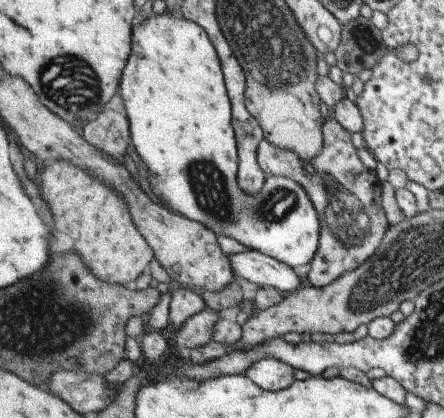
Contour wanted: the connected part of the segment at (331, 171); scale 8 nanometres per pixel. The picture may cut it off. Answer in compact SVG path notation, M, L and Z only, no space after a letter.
M335 117L325 118L323 130L325 140L323 152L317 158L313 158L311 168L307 167L307 162L303 162L303 158L297 152L278 148L266 139L263 140L258 149L258 162L263 168L263 172L268 177L278 175L299 182L318 210L321 219L322 238L320 239L318 254L311 262L311 274L308 275L308 280L312 285L320 288L333 285L337 278L340 278L343 274L351 270L357 270L359 266L370 261L371 258L375 258L376 251L381 246L381 242L383 242L383 238L389 229L389 222L387 222L387 216L385 216L385 210L383 210L383 204L381 204L383 184L377 178L375 170L367 168L359 160L359 156L357 156L358 147L353 144L352 134L345 130Z

